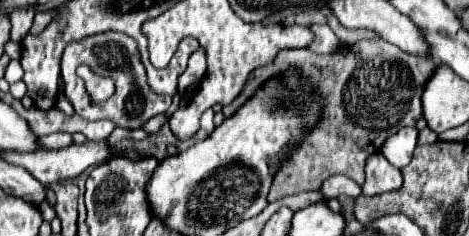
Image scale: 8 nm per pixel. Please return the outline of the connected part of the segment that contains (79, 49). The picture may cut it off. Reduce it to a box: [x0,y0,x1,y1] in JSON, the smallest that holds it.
[61,33,171,131]

